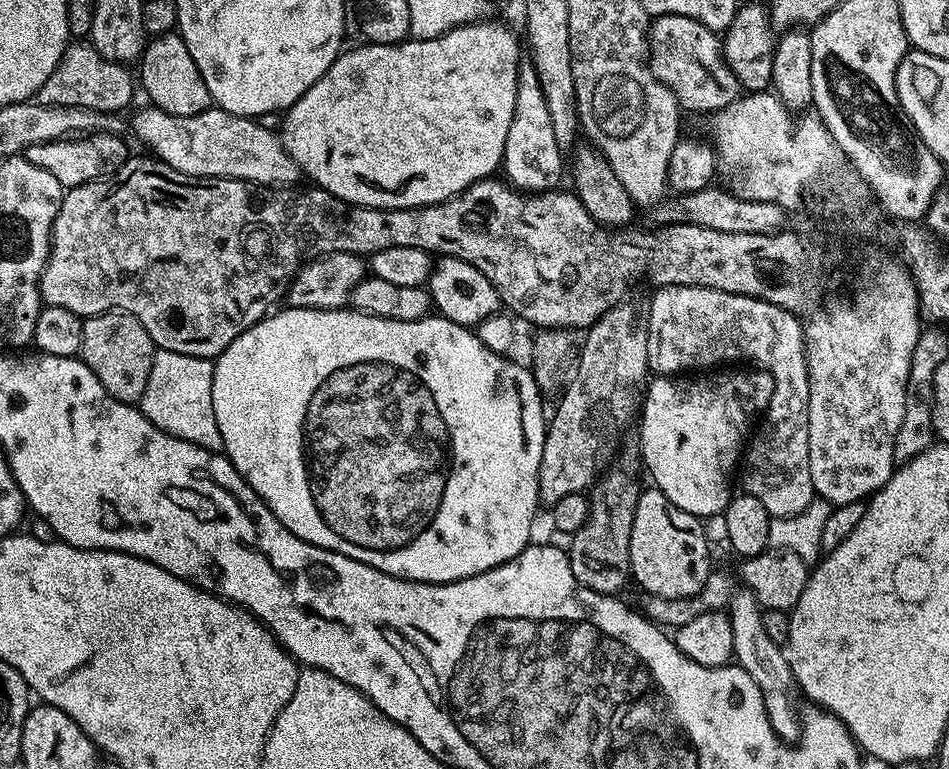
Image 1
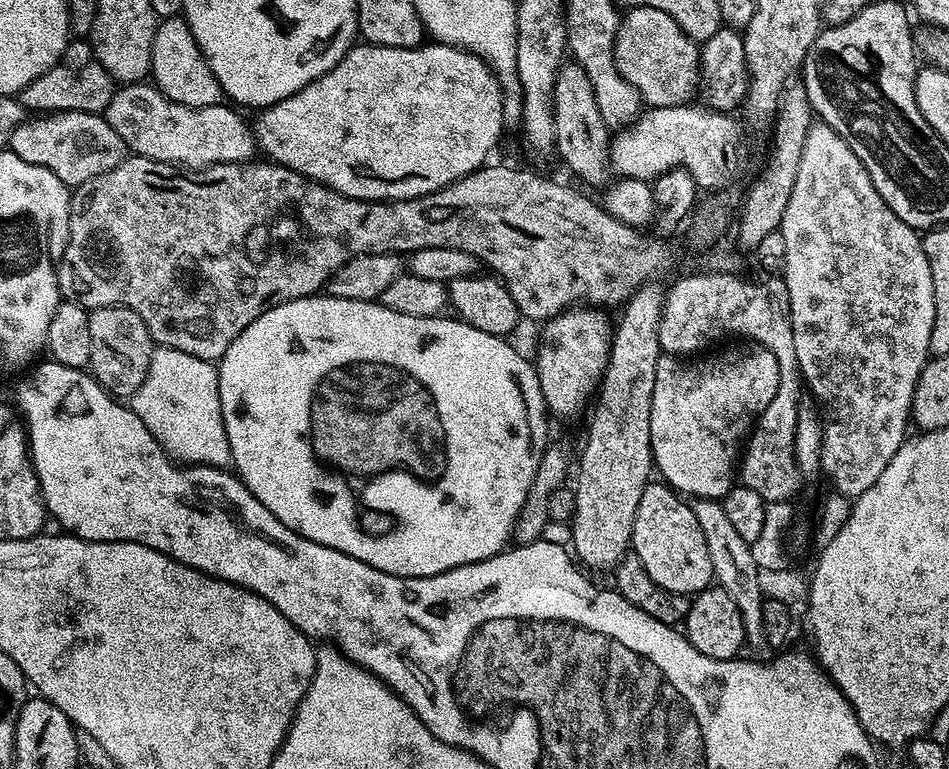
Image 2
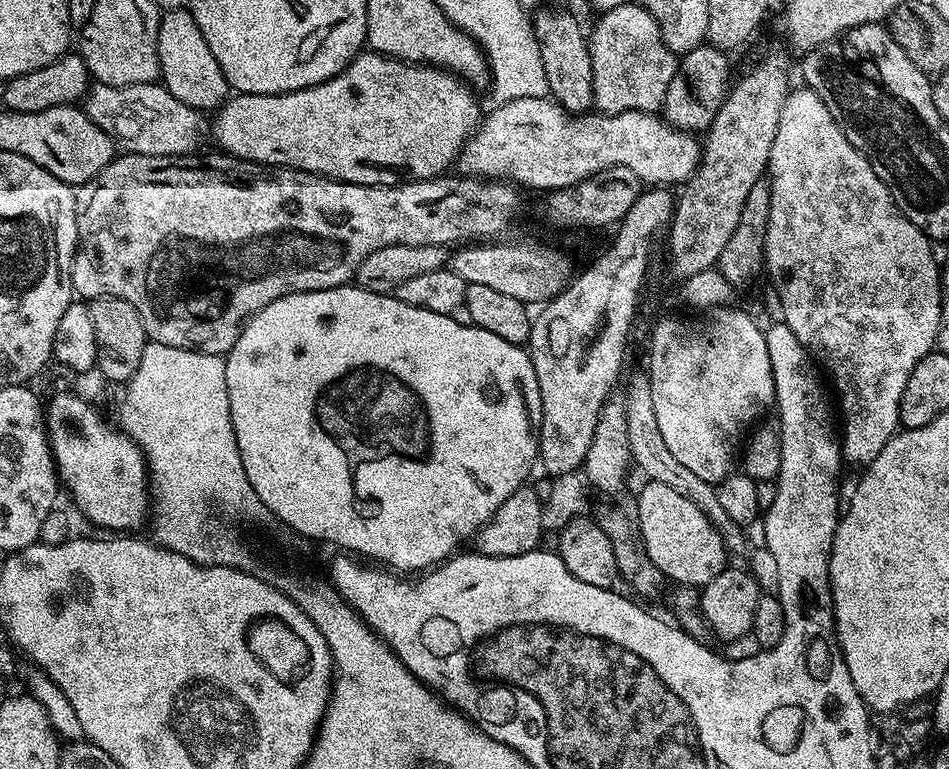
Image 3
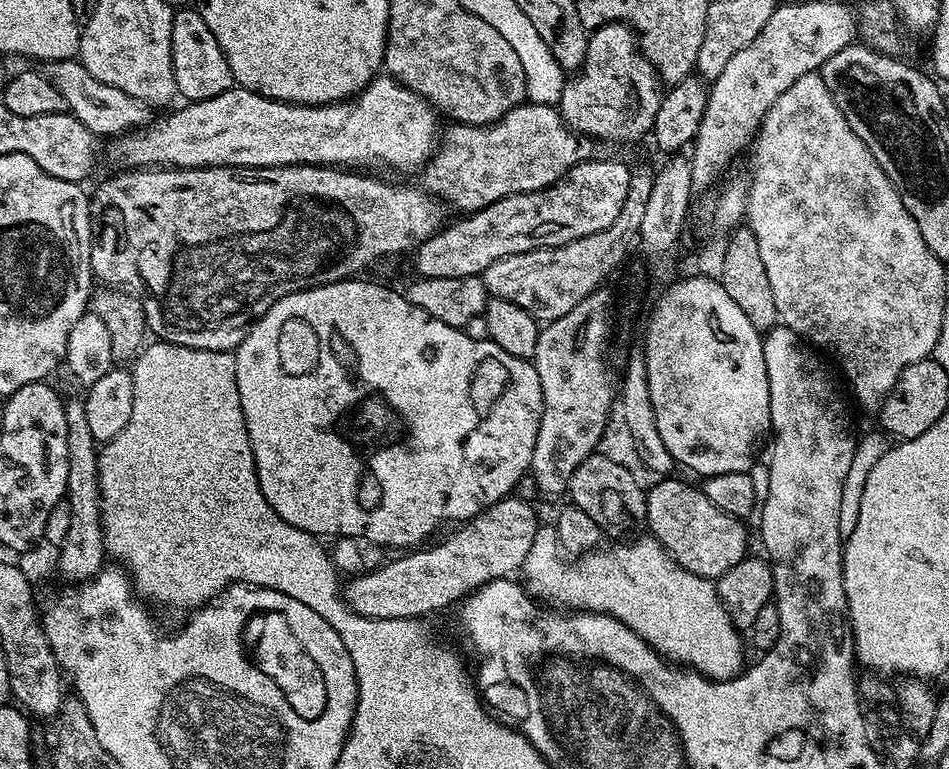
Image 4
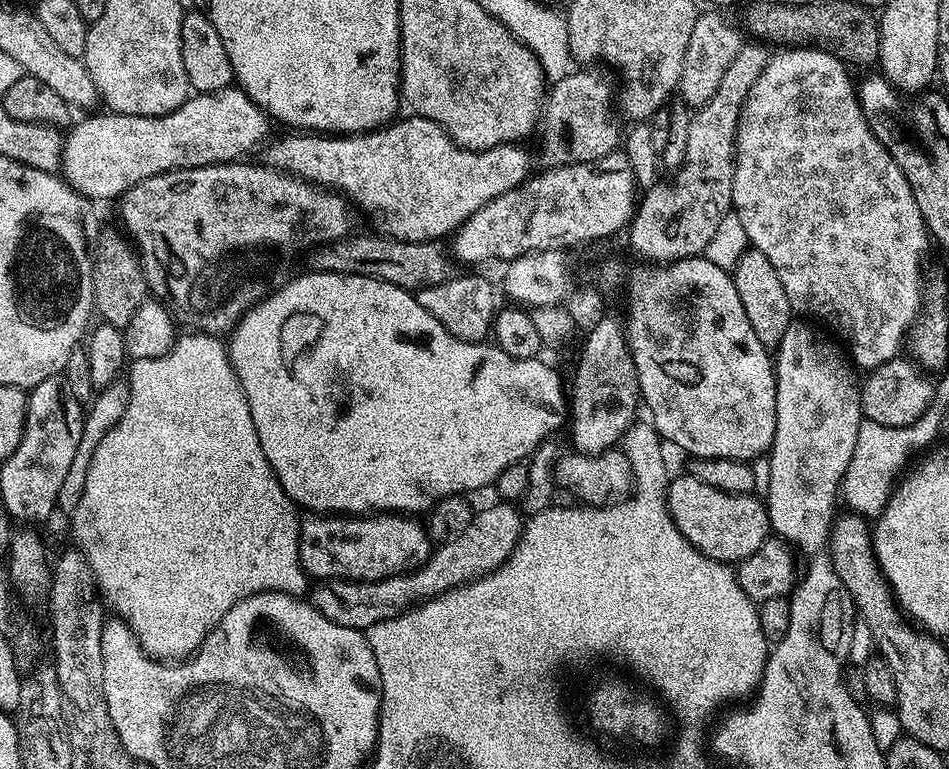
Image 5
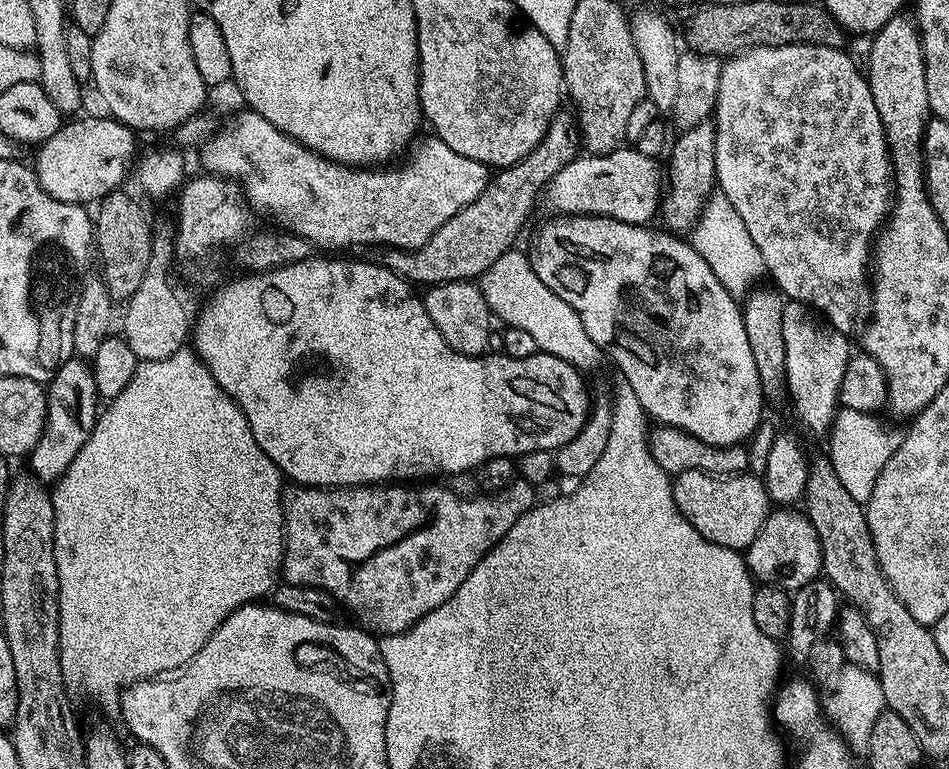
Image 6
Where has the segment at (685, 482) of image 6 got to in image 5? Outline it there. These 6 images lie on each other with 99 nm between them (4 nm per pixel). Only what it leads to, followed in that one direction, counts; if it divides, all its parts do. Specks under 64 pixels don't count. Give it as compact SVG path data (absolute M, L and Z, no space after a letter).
M687 474L668 481L668 512L681 534L701 552L723 564L739 565L741 560L750 558L758 546L769 539L770 525L768 509L763 499L749 494L726 494L698 482L698 478Z

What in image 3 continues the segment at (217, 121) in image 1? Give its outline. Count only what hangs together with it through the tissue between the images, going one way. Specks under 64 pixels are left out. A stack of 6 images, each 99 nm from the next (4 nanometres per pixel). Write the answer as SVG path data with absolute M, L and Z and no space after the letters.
M160 82L154 84L135 84L134 86L122 86L121 88L118 86L110 86L109 84L93 83L91 87L89 87L83 110L90 118L90 122L94 122L94 126L98 126L106 135L112 137L113 141L118 142L119 147L128 154L135 154L138 156L186 156L195 153L197 149L199 149L196 147L203 142L204 136L206 140L206 120L204 124L205 113L199 108L191 108L182 102L178 102L178 98L174 98L174 94L167 92L167 90L164 89L163 83Z

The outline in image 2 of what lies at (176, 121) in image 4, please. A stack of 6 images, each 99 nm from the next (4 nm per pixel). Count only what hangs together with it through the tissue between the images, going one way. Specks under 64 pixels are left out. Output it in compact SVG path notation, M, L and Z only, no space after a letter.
M367 42L357 43L349 48L347 54L331 70L322 74L322 78L290 94L290 98L282 98L282 102L259 109L255 116L256 121L253 119L250 127L253 136L256 137L256 147L261 153L265 152L268 155L265 157L269 161L286 166L308 180L317 180L318 183L325 184L344 196L359 200L409 200L450 186L455 180L460 180L476 169L485 167L489 159L487 156L495 150L506 123L504 89L501 88L496 73L489 68L487 62L480 56L466 51L465 48L455 48L449 44L435 42L425 42L419 48L391 48Z

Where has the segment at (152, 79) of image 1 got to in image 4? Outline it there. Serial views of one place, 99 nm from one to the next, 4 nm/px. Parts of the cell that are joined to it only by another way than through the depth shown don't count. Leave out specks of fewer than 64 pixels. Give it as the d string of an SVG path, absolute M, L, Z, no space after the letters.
M192 6L173 11L170 26L170 46L174 62L174 82L177 93L185 101L209 100L233 87L232 71L226 62L226 54L222 46L218 46L218 38L210 34L210 26L202 18L202 14Z

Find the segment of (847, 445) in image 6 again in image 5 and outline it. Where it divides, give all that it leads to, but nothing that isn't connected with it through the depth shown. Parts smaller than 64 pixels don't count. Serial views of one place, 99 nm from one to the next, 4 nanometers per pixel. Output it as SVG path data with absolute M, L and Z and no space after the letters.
M878 422L861 423L857 432L857 441L853 444L853 454L846 466L842 481L842 500L848 503L847 511L863 518L875 518L884 511L890 491L894 486L892 478L908 460L911 452L924 448L928 436L917 430L889 430L878 426Z

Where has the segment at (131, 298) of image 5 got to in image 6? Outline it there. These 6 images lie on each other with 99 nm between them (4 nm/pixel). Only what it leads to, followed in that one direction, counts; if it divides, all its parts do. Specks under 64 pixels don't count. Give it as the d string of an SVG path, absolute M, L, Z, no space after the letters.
M124 190L111 192L110 195L99 201L97 212L94 212L94 252L100 255L99 275L103 277L106 290L112 296L113 301L127 302L135 290L142 283L149 265L153 226L148 225L148 216L144 208L132 196L127 196Z

